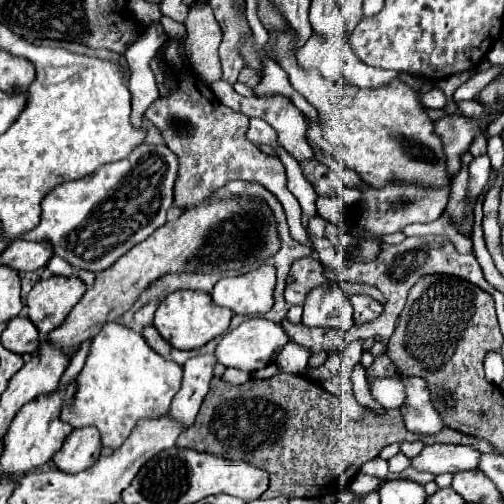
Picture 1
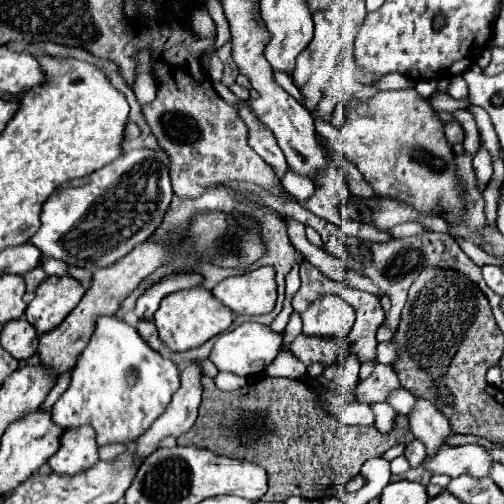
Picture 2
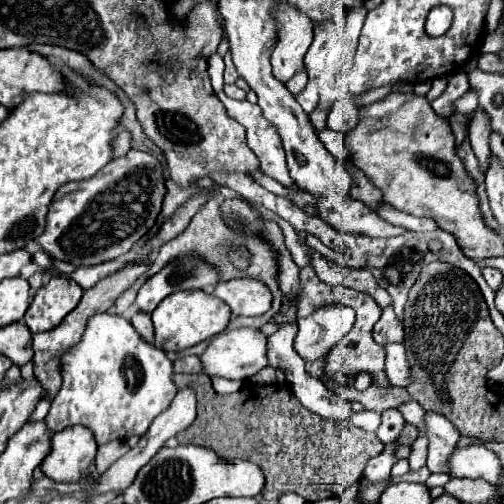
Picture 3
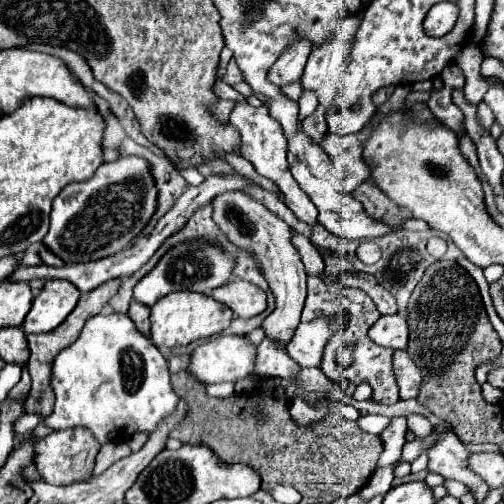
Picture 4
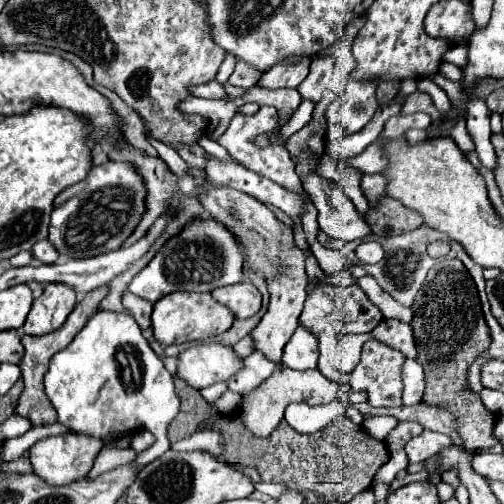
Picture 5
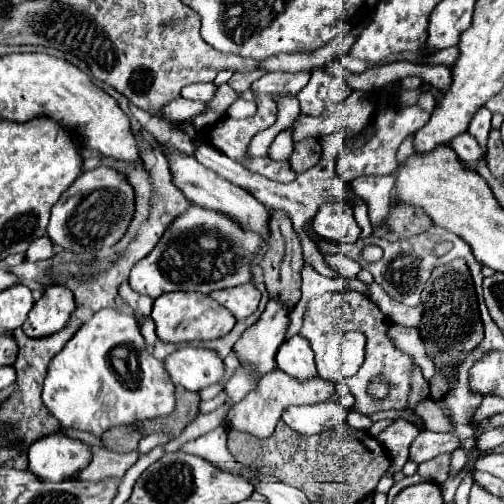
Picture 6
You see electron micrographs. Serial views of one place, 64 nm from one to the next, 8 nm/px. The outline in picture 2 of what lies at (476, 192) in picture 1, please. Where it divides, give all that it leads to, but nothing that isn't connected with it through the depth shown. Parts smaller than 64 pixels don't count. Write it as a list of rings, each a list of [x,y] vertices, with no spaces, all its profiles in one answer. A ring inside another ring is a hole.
[[[482,146],[472,162],[474,162],[474,174],[478,180],[478,188],[486,188],[486,184],[492,178],[492,158],[490,158],[488,150]]]

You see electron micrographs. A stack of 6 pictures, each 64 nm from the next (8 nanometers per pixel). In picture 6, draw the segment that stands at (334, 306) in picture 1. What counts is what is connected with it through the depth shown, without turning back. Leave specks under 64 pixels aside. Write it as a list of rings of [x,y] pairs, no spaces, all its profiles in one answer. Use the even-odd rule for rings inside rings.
[[[294,334],[280,346],[280,350],[276,354],[276,364],[280,370],[288,372],[290,376],[294,376],[298,380],[316,376],[314,352],[312,352],[308,340],[304,340],[304,336],[300,336],[300,334]]]

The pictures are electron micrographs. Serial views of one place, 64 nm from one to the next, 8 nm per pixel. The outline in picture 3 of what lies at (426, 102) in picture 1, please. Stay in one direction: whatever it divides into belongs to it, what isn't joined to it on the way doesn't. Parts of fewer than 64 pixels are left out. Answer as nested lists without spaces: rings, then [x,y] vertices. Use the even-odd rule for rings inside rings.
[[[470,90],[470,92],[468,92],[468,94],[464,94],[460,100],[456,100],[454,108],[456,108],[456,112],[458,112],[458,114],[474,114],[474,110],[478,108],[476,94]]]

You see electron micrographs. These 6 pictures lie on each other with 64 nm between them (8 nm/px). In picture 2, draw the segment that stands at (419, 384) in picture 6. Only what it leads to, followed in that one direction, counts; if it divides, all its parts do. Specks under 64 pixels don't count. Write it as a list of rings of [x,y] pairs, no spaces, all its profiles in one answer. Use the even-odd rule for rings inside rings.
[[[380,342],[378,346],[376,346],[376,360],[378,362],[384,362],[384,364],[392,364],[394,366],[394,362],[396,362],[396,358],[398,356],[394,356],[394,346],[390,344],[390,342]]]

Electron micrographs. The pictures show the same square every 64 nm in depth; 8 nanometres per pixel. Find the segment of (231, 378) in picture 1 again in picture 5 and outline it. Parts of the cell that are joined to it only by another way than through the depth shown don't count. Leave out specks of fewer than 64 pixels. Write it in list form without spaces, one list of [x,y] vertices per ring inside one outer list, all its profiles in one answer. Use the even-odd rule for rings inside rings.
[[[212,384],[212,386],[204,388],[204,390],[200,390],[200,394],[202,394],[208,402],[214,402],[214,400],[218,400],[226,390],[228,390],[228,384]]]

